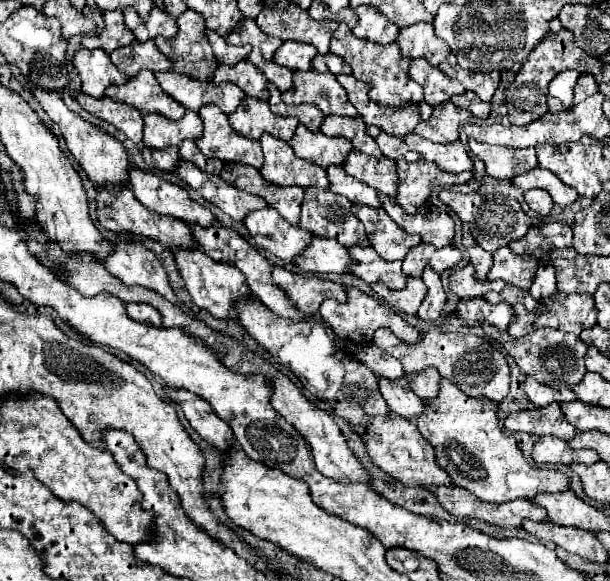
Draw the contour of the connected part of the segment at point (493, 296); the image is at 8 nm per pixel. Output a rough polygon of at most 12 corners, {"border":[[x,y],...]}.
{"border":[[507,285],[501,293],[489,291],[489,303],[521,303],[535,311],[535,301],[529,291]]}

